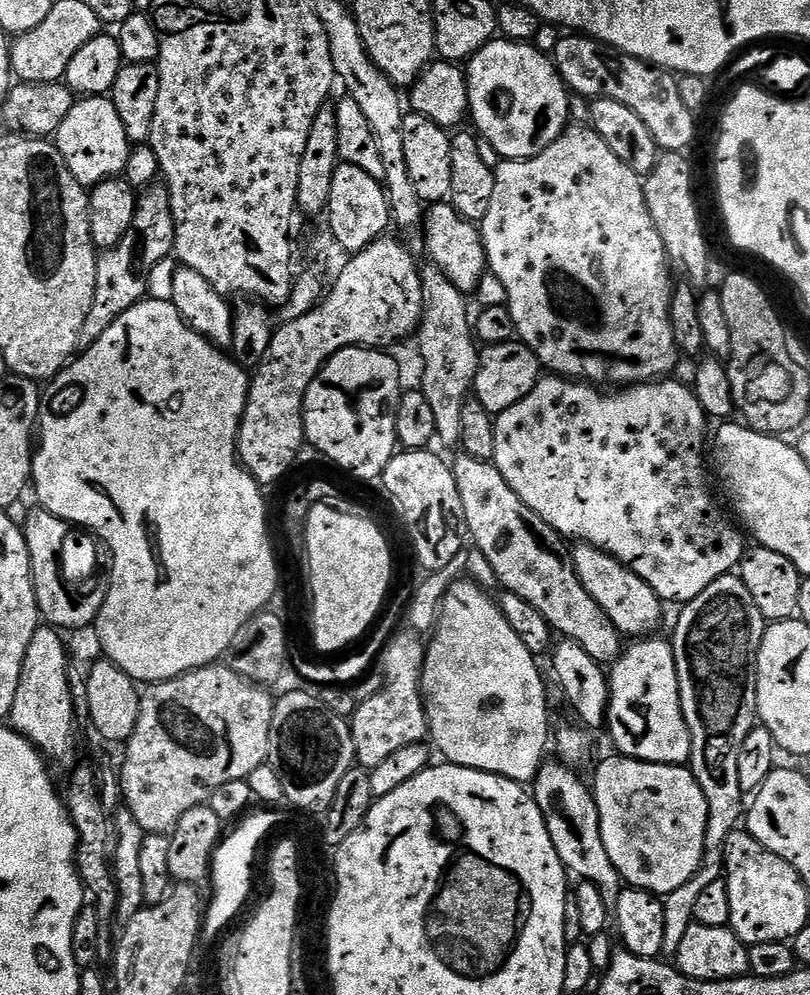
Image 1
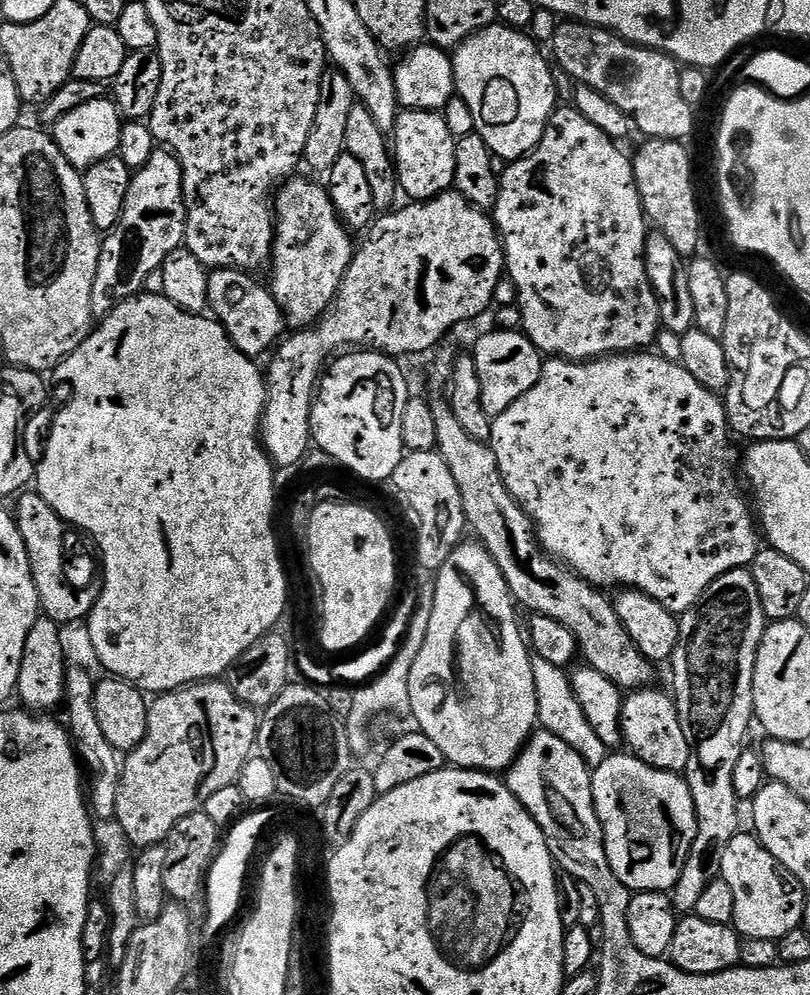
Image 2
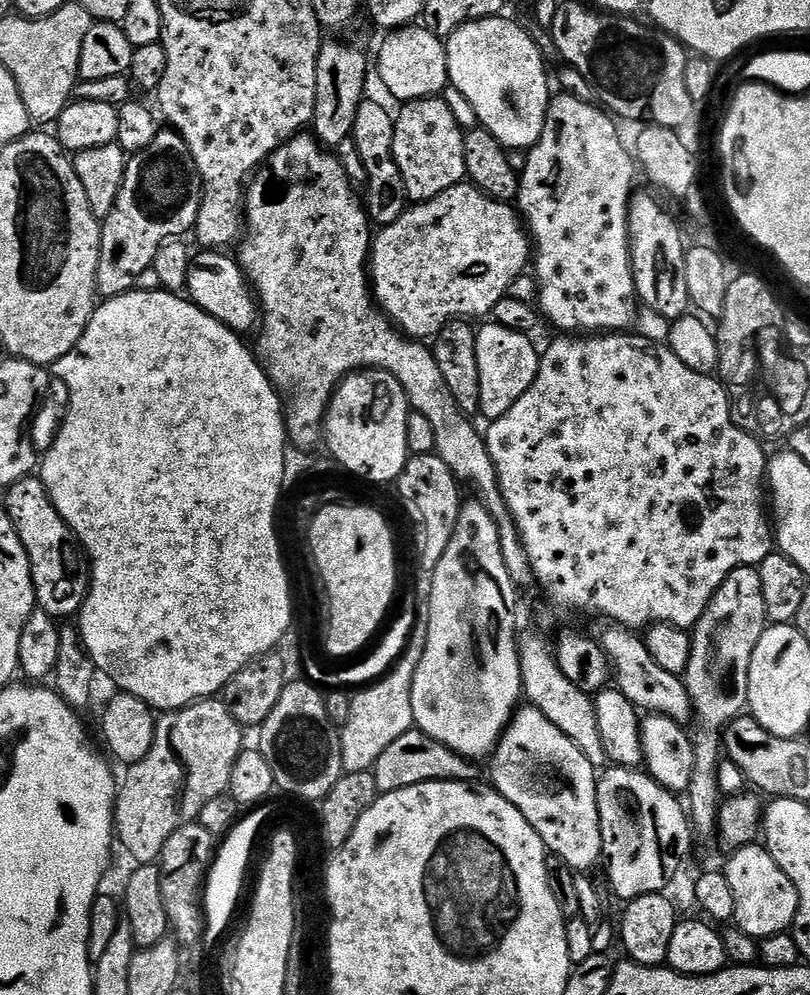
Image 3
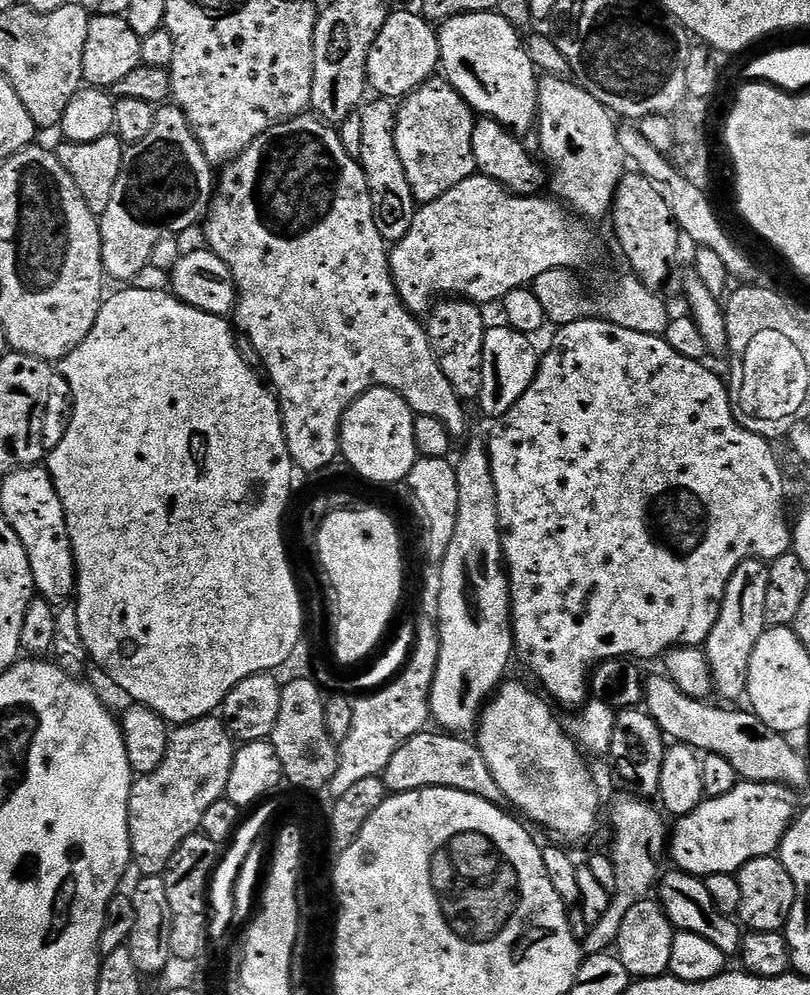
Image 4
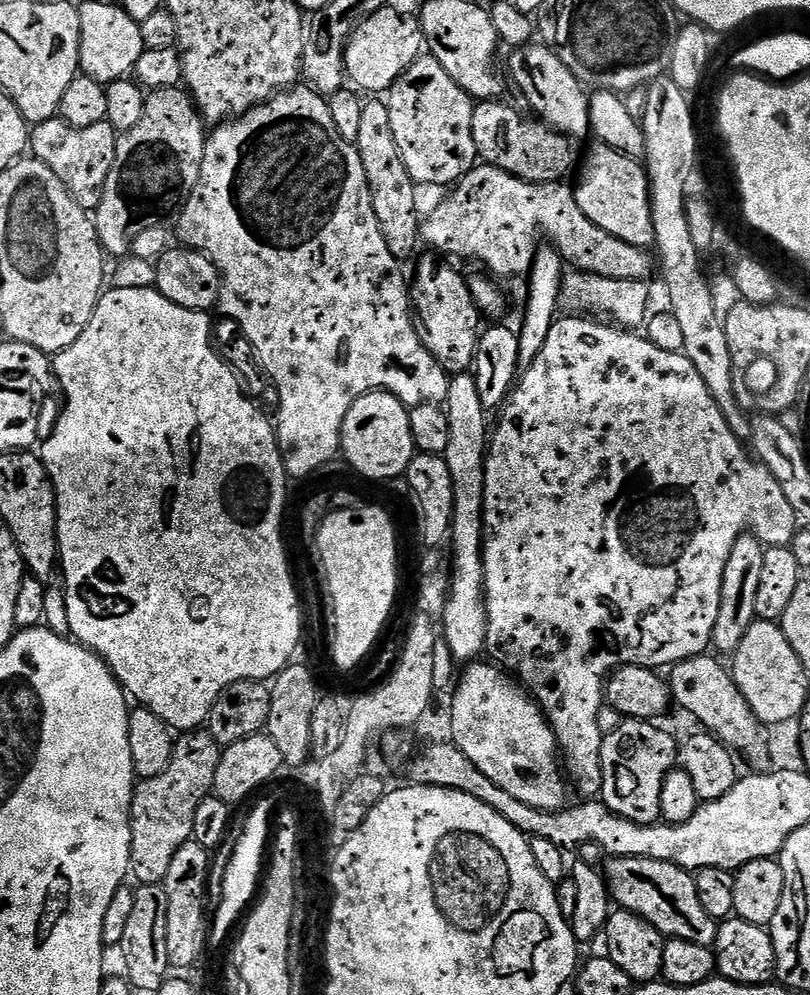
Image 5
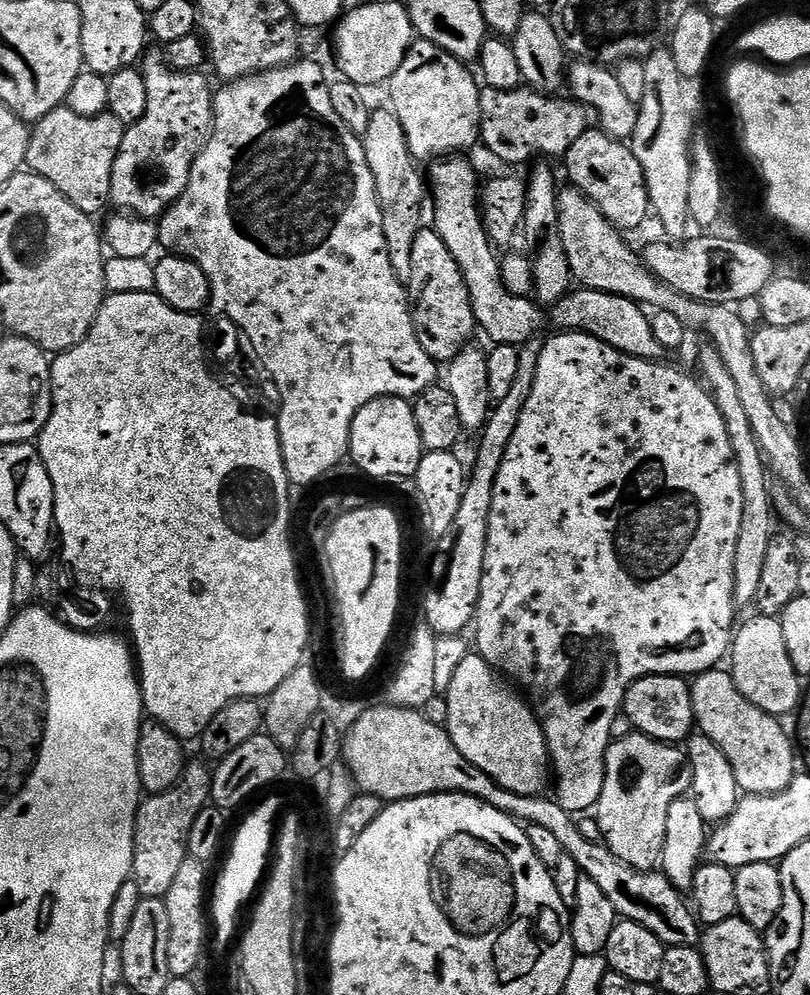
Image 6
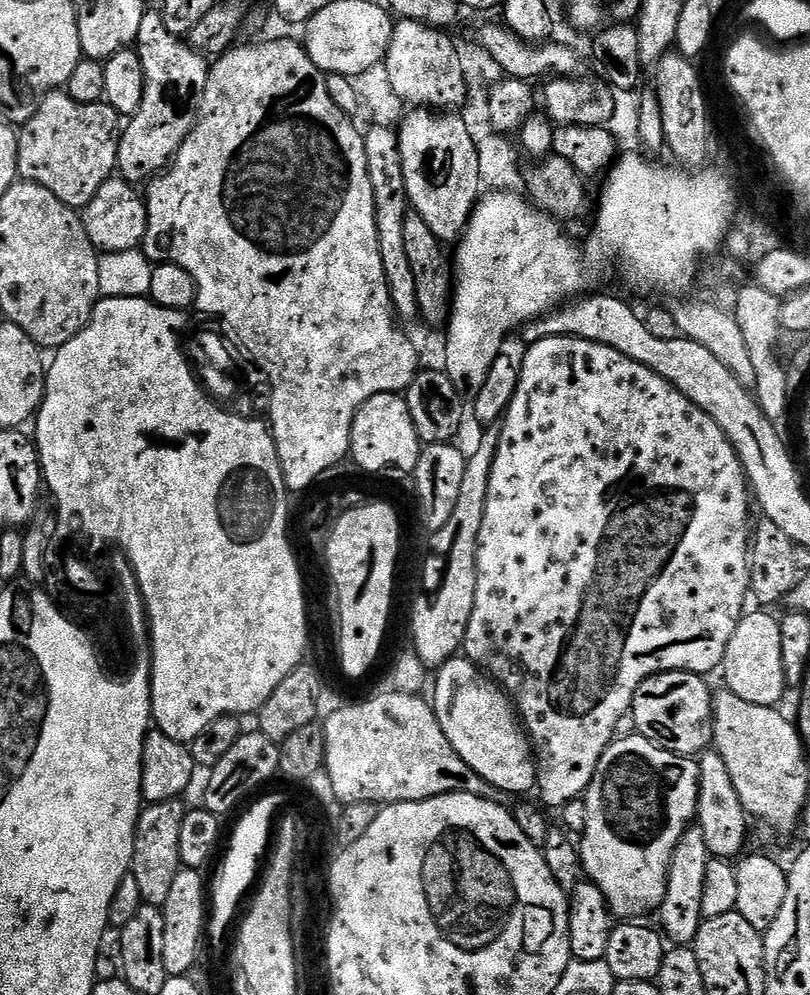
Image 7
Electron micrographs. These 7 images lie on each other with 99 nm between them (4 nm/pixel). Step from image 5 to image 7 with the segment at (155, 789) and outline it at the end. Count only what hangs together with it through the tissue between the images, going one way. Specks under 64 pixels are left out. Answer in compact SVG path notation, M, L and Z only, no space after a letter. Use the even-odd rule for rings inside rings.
M177 798L148 804L141 811L136 823L130 872L138 882L139 893L147 907L163 909L166 898L170 898L170 886L174 886L174 878L182 871L178 854L178 837L186 811L184 802L183 799Z

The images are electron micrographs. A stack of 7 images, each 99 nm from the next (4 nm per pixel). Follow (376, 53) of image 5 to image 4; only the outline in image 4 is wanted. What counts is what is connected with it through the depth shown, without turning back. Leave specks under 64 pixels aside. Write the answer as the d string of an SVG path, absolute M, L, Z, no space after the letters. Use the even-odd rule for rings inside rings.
M393 11L384 24L384 29L376 37L378 56L380 52L381 58L384 59L383 95L388 98L408 97L411 92L433 79L437 75L436 68L441 67L440 37L437 29L425 20L423 15L413 12Z

